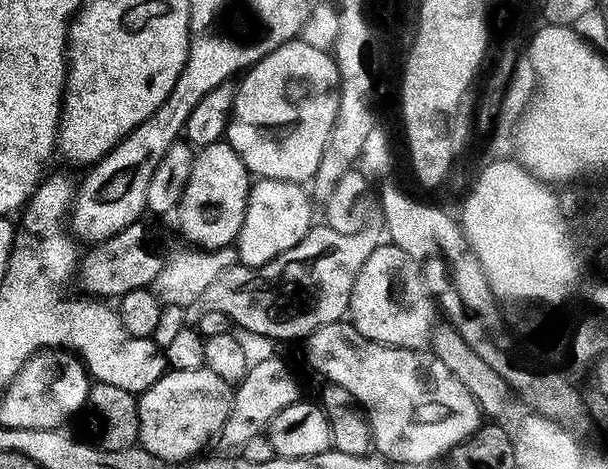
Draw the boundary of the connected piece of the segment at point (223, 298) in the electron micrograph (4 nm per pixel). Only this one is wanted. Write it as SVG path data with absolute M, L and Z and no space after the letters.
M379 215L368 217L367 224L354 234L342 234L338 230L320 222L309 228L308 233L298 242L298 246L290 246L278 258L266 262L262 266L246 266L239 262L233 268L221 267L216 273L214 283L206 288L206 294L199 298L199 307L208 312L217 312L220 316L230 316L237 320L241 328L262 335L269 341L300 340L303 341L314 330L336 320L344 320L352 307L352 291L362 266L366 266L366 258L374 254L374 250L382 242L382 220Z

